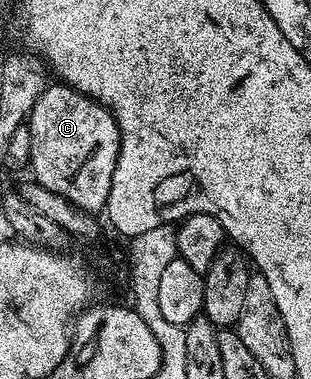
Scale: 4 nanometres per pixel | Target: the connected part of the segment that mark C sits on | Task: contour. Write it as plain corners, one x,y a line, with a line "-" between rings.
52,82
44,87
34,102
26,119
30,130
30,176
37,184
46,186
54,194
65,196
74,206
93,214
107,209
108,195
112,189
114,170
120,153
120,131
112,113
88,96
83,96
77,88
68,84

